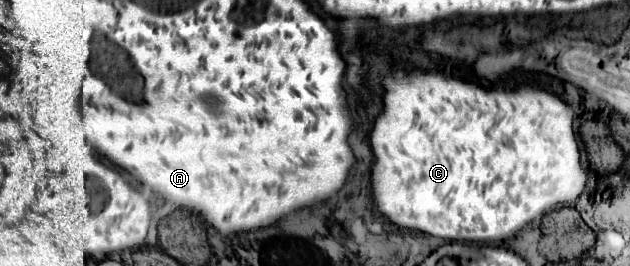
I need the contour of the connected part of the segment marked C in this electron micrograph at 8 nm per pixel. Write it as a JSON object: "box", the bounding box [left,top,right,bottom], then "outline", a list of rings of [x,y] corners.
{"box":[371,72,587,243],"outline":[[[397,72],[393,78],[383,80],[385,86],[385,110],[383,114],[375,120],[375,128],[371,134],[371,144],[373,144],[373,154],[375,154],[375,168],[373,168],[373,200],[379,206],[379,210],[395,224],[411,230],[419,230],[443,240],[455,240],[455,242],[480,242],[498,243],[519,232],[525,224],[531,220],[542,216],[545,212],[555,208],[557,205],[566,206],[577,198],[587,180],[587,170],[581,164],[581,150],[579,144],[573,136],[573,110],[561,102],[557,96],[547,94],[543,90],[531,90],[531,88],[521,88],[515,92],[505,92],[505,90],[489,90],[485,92],[479,86],[465,84],[459,80],[445,78],[441,74],[423,74],[423,72],[413,72],[413,74],[403,74]]]}

